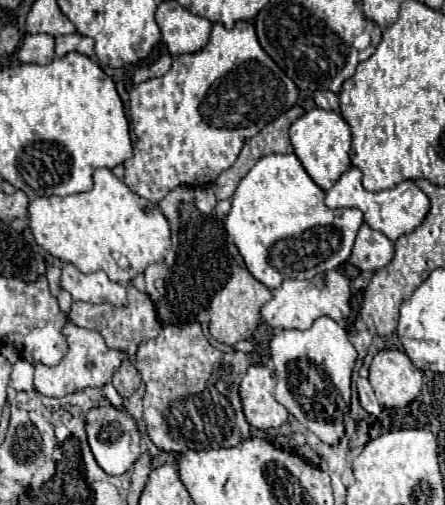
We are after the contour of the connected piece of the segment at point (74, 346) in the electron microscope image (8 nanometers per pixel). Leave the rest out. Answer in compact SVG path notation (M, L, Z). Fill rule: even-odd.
M66 322L62 334L68 342L68 352L60 360L60 364L56 364L56 366L36 364L34 386L44 396L66 396L66 394L72 394L72 392L82 390L86 386L102 388L106 384L106 380L112 378L112 374L120 366L120 362L126 358L126 354L108 348L104 344L104 338L94 330L86 330L86 328L80 328L72 322Z

